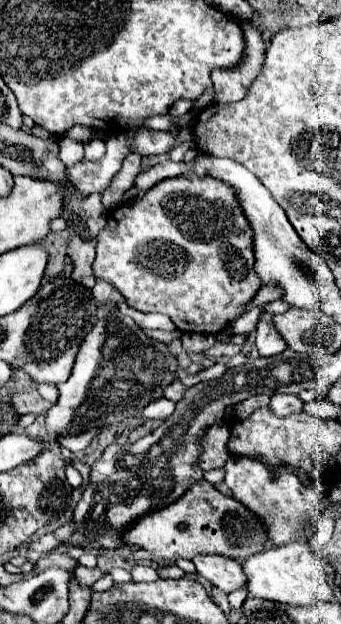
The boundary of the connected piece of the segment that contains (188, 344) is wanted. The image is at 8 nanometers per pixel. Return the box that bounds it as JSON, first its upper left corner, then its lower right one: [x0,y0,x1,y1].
[181,334,215,354]

